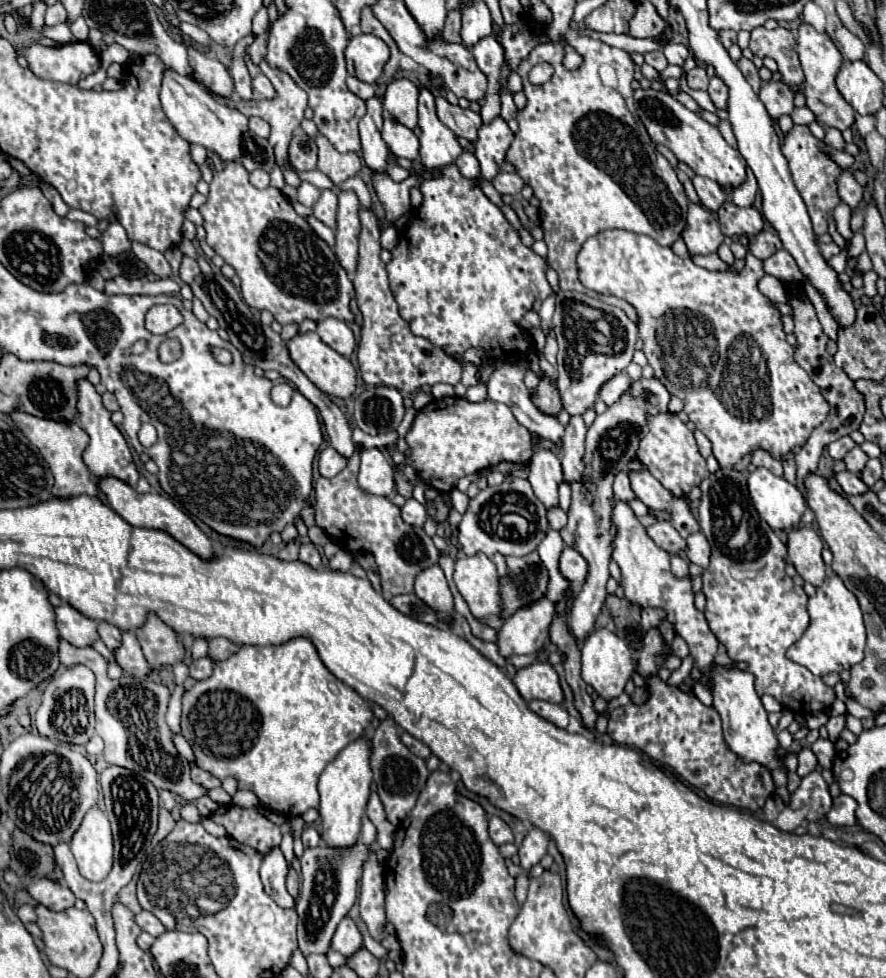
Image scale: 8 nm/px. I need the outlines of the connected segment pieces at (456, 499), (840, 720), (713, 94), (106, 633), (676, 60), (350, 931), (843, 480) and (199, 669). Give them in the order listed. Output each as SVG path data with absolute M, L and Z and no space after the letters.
M454 489L452 493L450 493L450 503L460 511L460 513L464 513L466 511L466 507L468 507L468 495L466 493L460 493L458 489Z
M846 715L830 717L830 719L828 719L828 723L826 723L826 729L828 729L828 739L830 739L832 743L836 743L836 741L838 741L838 735L840 735L840 731L842 731L842 729L844 729L844 725L846 725L844 717L846 717Z
M712 77L710 79L710 87L708 87L708 95L712 99L712 103L716 105L716 109L726 109L726 99L728 99L728 87L718 79Z
M100 623L98 625L98 633L100 633L100 639L106 643L108 649L118 649L120 643L122 643L122 637L120 637L120 629L110 625L110 623Z
M668 43L664 47L664 57L668 59L670 65L684 65L684 61L688 59L688 49L678 43Z
M344 917L334 933L332 949L340 951L346 957L352 957L360 947L364 947L364 943L362 943L362 935L360 935L356 923L350 917Z
M850 471L836 473L836 479L838 479L838 483L842 485L842 489L844 489L848 495L862 495L862 493L870 491L870 489L868 489L868 485L866 485L866 483L862 483L862 479L860 479L858 475L850 473Z
M202 657L198 661L192 661L190 663L190 677L196 679L196 681L202 681L202 679L208 679L212 675L212 661L208 657Z

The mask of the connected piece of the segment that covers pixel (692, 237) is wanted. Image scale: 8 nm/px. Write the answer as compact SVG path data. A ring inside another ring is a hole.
M690 205L688 219L682 231L682 239L690 251L690 255L708 255L718 251L724 235L720 231L720 223L716 215L702 205Z

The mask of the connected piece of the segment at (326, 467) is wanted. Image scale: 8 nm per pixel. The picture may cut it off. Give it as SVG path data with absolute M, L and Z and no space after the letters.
M326 447L320 451L318 457L318 471L322 477L334 477L338 475L338 471L342 471L346 467L346 459L334 449L334 447Z

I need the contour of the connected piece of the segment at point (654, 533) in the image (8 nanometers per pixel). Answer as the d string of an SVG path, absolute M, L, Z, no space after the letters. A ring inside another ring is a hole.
M656 521L654 525L650 525L648 529L646 529L646 533L650 535L650 539L658 545L658 547L662 547L664 551L668 551L670 555L676 555L676 553L680 553L680 551L684 551L686 549L686 541L678 535L678 531L670 525L670 523L666 523L666 521Z

